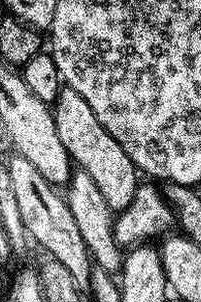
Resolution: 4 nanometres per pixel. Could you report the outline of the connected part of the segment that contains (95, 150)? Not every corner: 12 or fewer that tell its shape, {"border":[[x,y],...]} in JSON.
{"border":[[63,87],[56,131],[108,207],[139,196],[140,171],[92,107]]}

